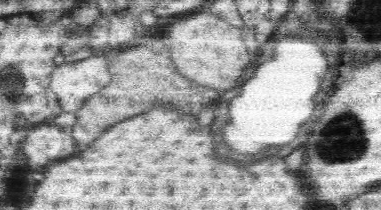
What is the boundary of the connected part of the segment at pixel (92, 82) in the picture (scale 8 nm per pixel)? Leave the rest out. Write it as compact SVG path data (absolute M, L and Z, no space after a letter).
M107 54L70 56L59 63L51 75L50 88L63 112L75 113L93 93L110 83Z

